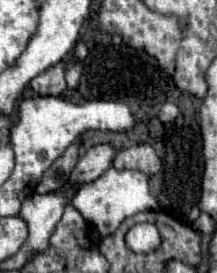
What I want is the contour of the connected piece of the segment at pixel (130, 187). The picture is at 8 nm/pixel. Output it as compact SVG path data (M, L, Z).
M108 168L100 178L88 182L76 192L76 196L72 198L72 206L84 216L86 222L94 224L100 236L108 236L124 222L124 218L134 216L136 212L142 212L142 210L154 210L158 202L150 194L146 174L140 174L136 170Z

